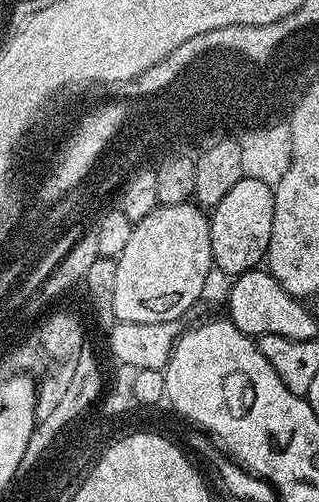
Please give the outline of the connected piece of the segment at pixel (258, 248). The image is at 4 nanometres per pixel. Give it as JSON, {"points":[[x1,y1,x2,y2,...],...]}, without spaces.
{"points":[[243,178,223,195,211,208,211,254,213,267,219,273,226,272,229,278,241,276,258,267,265,260,271,242,271,222,275,214,274,185,256,178]]}

